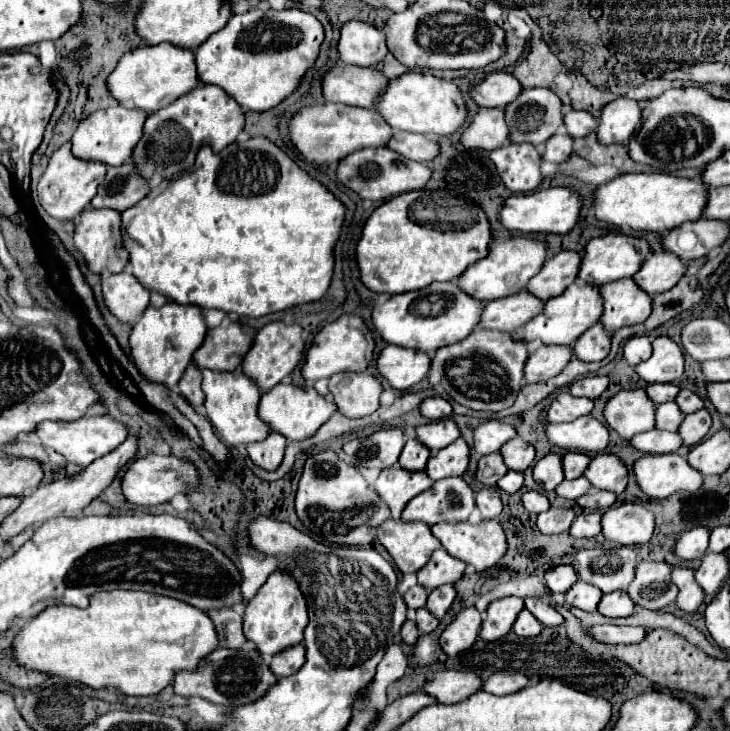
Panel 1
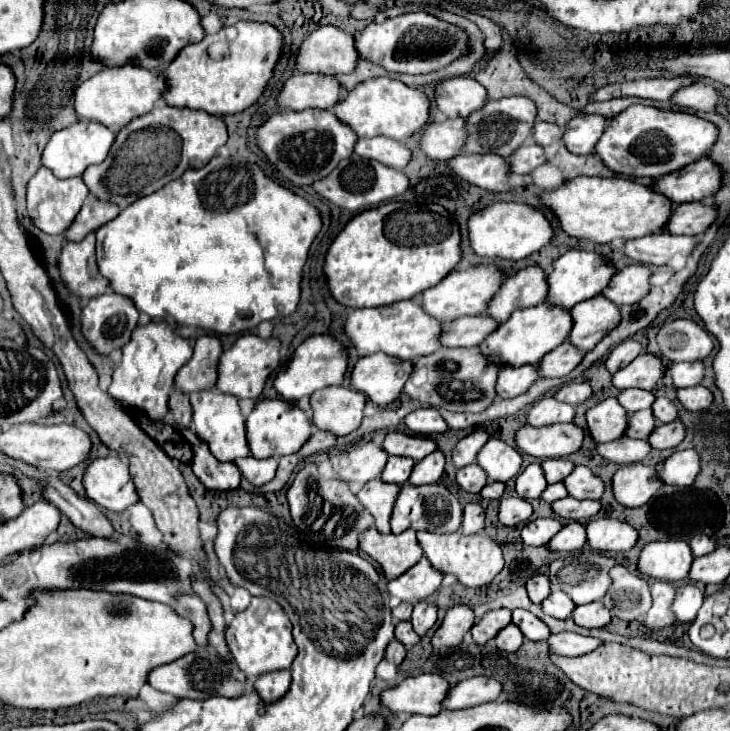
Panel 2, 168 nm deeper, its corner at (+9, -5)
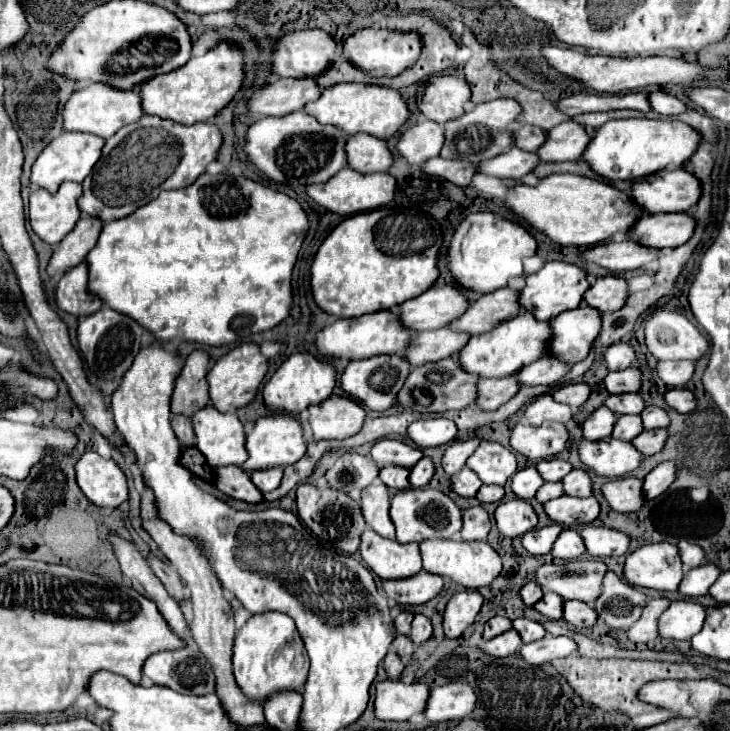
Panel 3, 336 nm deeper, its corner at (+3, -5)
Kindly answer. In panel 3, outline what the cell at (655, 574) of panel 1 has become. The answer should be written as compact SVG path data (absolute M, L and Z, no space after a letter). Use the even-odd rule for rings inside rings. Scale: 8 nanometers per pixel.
M606 572L602 580L602 594L594 600L598 620L610 628L628 630L640 618L644 606L646 596L640 592L640 588L630 586L614 572Z

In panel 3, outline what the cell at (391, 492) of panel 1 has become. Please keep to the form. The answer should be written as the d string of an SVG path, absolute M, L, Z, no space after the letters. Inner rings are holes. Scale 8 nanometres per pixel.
M370 484L362 490L362 514L366 524L384 538L394 538L394 524L390 520L390 490L384 484Z

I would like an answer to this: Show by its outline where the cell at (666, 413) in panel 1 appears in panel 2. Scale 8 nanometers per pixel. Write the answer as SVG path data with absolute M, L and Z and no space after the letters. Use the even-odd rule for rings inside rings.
M640 410L636 414L630 414L628 418L628 436L630 438L648 438L652 430L656 428L656 418L652 410Z

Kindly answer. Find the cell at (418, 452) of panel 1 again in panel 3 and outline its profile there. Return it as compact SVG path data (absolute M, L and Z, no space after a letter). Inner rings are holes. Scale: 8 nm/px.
M400 466L380 468L380 480L392 490L406 490L410 486L408 484L408 474L410 474L410 470L402 470Z

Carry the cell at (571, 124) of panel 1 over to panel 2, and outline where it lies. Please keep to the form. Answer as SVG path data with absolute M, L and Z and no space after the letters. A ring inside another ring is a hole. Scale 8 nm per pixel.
M536 122L534 126L534 140L540 146L550 146L550 144L558 144L562 142L564 136L564 128L550 124L550 122Z

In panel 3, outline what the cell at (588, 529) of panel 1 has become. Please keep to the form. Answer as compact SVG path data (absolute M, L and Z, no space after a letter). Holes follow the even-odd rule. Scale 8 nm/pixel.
M564 528L552 546L552 556L556 560L564 560L564 562L572 562L572 560L580 558L584 552L586 552L584 542L582 542L578 530L574 530L574 528Z

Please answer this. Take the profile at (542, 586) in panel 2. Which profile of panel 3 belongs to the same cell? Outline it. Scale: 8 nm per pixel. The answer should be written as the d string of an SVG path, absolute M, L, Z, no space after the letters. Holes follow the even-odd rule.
M528 582L522 590L520 590L520 598L526 606L534 606L534 602L538 602L538 598L542 598L542 590L538 590L536 582Z

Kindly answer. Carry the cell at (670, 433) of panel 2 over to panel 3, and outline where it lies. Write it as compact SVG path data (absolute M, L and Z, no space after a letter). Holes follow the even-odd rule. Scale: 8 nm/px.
M666 430L642 432L642 434L638 434L638 438L632 440L632 446L634 446L642 456L652 456L652 454L656 454L656 452L662 450L666 436L668 436Z

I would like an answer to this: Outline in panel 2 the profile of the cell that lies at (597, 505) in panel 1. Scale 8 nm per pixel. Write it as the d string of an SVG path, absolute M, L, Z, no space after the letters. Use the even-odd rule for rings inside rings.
M572 496L552 502L552 510L558 516L562 516L566 520L578 520L578 522L594 518L600 508L602 508L602 504L598 500L576 500Z

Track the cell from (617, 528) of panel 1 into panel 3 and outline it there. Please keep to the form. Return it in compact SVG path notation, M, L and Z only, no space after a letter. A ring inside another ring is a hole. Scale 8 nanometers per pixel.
M584 526L580 532L584 546L592 558L604 558L604 556L622 556L628 552L628 534L610 530L610 528L596 528L596 526Z

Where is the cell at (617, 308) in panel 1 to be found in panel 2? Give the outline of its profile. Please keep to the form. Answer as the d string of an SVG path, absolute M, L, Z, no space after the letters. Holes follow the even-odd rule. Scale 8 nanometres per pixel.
M602 294L576 304L570 312L574 318L574 328L568 340L584 352L592 350L592 346L596 346L608 330L614 330L620 324L620 308L616 308L616 304Z

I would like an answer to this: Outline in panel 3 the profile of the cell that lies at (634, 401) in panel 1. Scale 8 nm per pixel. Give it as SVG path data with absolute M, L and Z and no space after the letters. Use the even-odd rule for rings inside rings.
M600 406L582 424L582 434L584 434L586 440L602 440L602 438L610 436L610 430L614 428L614 422L616 422L614 412L606 410L606 406Z

